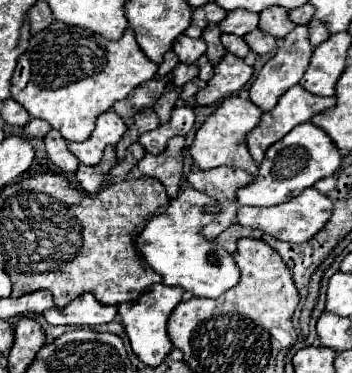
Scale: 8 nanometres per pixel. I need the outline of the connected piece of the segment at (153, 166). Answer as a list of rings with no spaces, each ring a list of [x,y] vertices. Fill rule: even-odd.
[[[176,136],[170,140],[168,148],[154,156],[154,154],[146,154],[140,162],[138,168],[144,172],[144,176],[152,176],[158,178],[164,186],[170,198],[176,198],[180,192],[180,182],[182,182],[182,150],[186,148],[186,138],[184,136]]]

